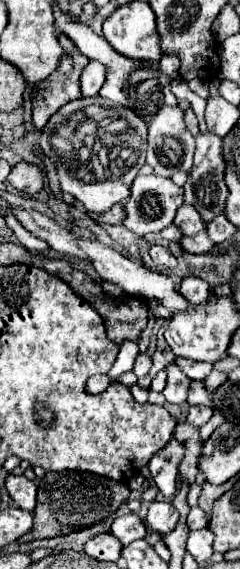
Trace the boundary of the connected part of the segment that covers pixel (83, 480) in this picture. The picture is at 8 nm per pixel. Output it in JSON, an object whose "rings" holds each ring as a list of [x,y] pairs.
{"rings":[[[76,470],[46,472],[46,476],[38,482],[38,504],[34,508],[34,526],[28,534],[20,538],[20,542],[64,536],[88,528],[114,514],[118,506],[128,500],[128,494],[130,488],[126,484],[114,482],[110,478],[92,472],[76,472]]]}

